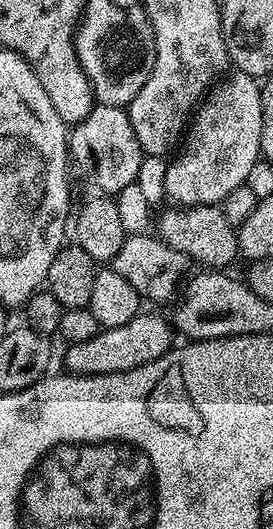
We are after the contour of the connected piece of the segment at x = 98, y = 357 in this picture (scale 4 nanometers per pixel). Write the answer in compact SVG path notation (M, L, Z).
M139 312L128 324L116 328L99 329L92 340L69 343L66 349L65 369L71 374L115 374L140 368L160 356L164 356L175 345L176 334L171 323L158 314Z

